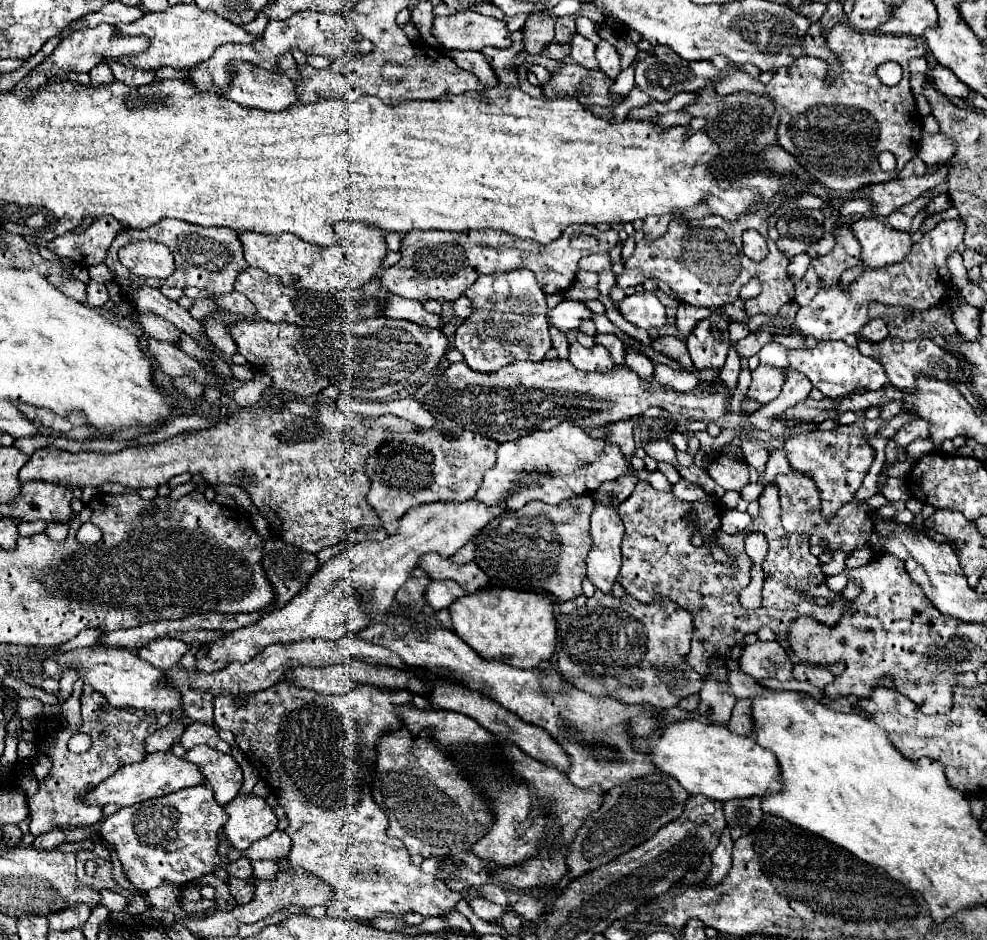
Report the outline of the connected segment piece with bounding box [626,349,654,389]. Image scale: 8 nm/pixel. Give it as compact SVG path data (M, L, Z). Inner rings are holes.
M626 349L626 365L640 377L640 381L644 381L644 389L648 389L648 385L652 385L654 367L646 355L636 353L632 349Z

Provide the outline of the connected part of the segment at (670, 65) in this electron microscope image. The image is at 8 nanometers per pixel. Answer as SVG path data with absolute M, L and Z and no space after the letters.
M654 47L654 57L646 57L636 65L636 85L648 93L654 101L668 101L676 93L698 93L704 85L714 83L720 79L720 75L730 67L730 61L724 57L716 57L714 61L684 61L682 57L676 57L666 47Z

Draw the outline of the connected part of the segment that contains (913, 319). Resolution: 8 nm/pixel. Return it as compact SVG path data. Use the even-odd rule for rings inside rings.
M868 303L868 319L882 319L888 325L890 337L898 341L934 339L956 335L956 325L948 305L928 309L924 313L904 307L888 307L882 303Z

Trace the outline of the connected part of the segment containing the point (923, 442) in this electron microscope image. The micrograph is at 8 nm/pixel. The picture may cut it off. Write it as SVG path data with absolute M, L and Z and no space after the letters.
M916 439L916 441L912 441L912 443L904 449L906 457L910 457L910 459L914 459L914 461L920 459L922 455L930 453L930 451L936 451L936 447L932 445L930 439Z

